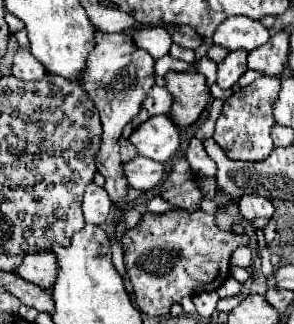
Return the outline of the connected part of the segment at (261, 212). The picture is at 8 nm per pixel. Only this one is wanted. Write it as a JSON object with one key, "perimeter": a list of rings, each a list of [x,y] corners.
{"perimeter":[[[245,195],[239,199],[239,211],[241,215],[251,221],[251,219],[257,219],[257,217],[265,217],[265,219],[271,219],[273,215],[273,205],[269,199],[265,197],[259,197],[259,195]]]}

